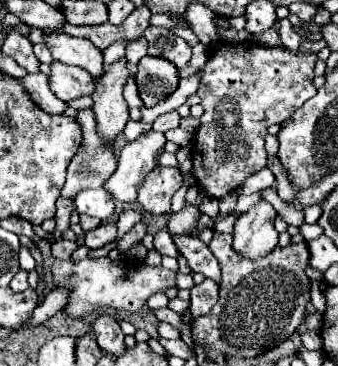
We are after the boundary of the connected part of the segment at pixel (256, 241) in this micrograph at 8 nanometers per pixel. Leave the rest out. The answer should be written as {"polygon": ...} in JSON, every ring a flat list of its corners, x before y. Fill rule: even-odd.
{"polygon":[[267,201,257,203,251,211,241,215,237,219,235,231,233,231,233,251,239,251,247,259,259,259,259,255,267,255,267,251,275,249,279,236,273,224,275,215,277,215,277,211,271,209,271,203,267,203]]}

